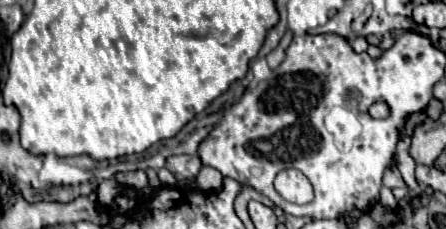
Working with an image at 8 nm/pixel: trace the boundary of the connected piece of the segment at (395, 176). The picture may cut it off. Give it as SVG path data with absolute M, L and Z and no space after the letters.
M391 165L391 167L384 172L383 186L392 189L396 187L403 187L404 185L405 182L403 177L401 177L401 173L399 173L399 169L397 169L395 165Z

